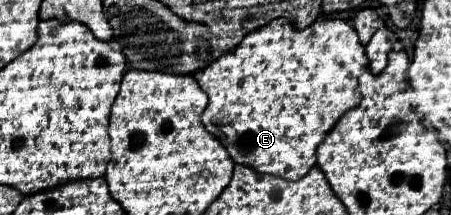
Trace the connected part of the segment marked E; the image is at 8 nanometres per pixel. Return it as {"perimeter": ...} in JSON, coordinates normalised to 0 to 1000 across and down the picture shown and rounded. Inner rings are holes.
{"perimeter":[[[610,88],[601,98],[596,116],[552,153],[534,209],[512,237],[512,247],[499,247],[494,265],[486,265],[477,293],[468,293],[450,349],[446,349],[446,414],[463,442],[463,488],[459,507],[450,516],[446,535],[446,563],[455,591],[472,581],[472,553],[481,581],[512,581],[521,591],[525,609],[525,665],[521,674],[503,674],[503,712],[512,721],[512,740],[530,767],[548,767],[557,786],[565,786],[570,805],[596,805],[596,814],[619,814],[636,842],[659,842],[663,823],[676,823],[676,805],[685,805],[685,786],[698,767],[698,702],[703,702],[703,674],[716,665],[721,628],[743,591],[743,572],[752,563],[752,544],[761,544],[761,526],[769,526],[769,507],[783,507],[787,488],[796,488],[796,423],[792,423],[792,367],[796,367],[796,340],[818,302],[814,284],[814,256],[809,256],[809,219],[796,200],[796,172],[783,135],[778,107],[761,98],[761,88],[707,88],[698,98],[690,126],[663,144],[654,135],[645,107],[632,107],[623,88]]]}

